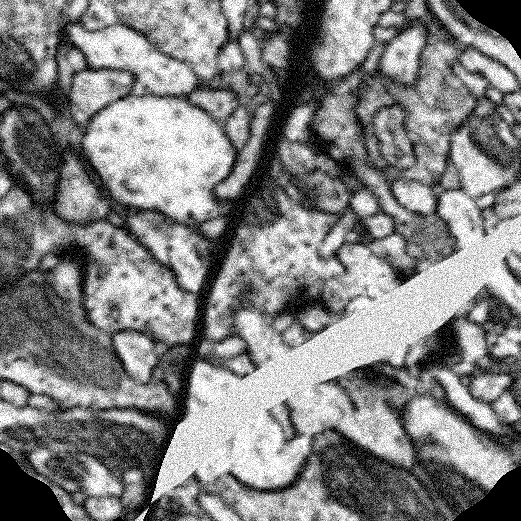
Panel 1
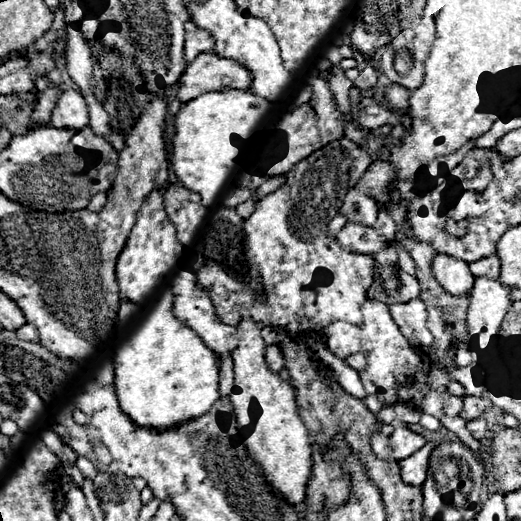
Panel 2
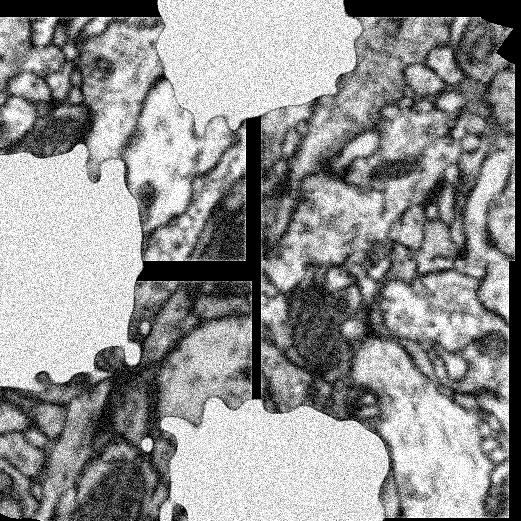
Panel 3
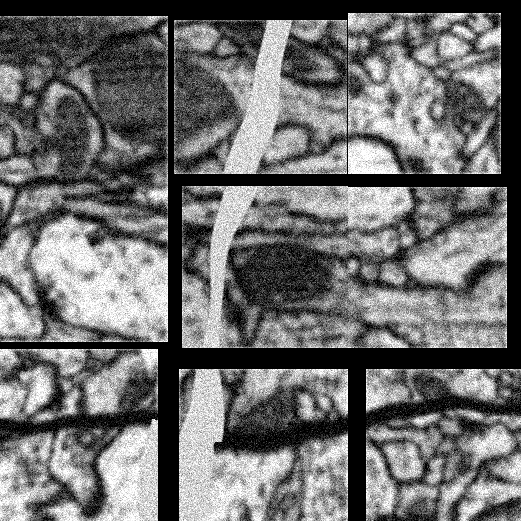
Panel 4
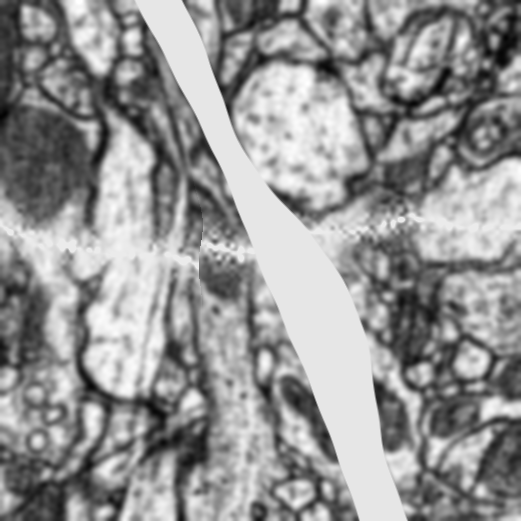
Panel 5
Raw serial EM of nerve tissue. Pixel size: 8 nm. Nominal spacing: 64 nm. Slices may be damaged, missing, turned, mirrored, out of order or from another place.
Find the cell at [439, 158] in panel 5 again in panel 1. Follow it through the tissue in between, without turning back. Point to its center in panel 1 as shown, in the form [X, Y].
[279, 53]

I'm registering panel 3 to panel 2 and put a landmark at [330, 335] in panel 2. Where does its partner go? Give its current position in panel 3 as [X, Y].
[350, 176]

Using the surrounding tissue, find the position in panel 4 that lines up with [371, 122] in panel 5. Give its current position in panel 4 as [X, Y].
[90, 353]

